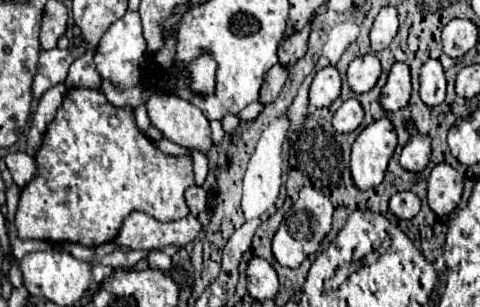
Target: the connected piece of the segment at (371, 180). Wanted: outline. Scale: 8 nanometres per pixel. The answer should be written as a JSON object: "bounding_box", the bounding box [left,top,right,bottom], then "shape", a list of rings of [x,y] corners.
{"bounding_box":[350,117,396,189],"shape":[[[388,117],[374,121],[356,137],[350,161],[350,173],[356,187],[370,189],[382,183],[396,145],[396,129]]]}

